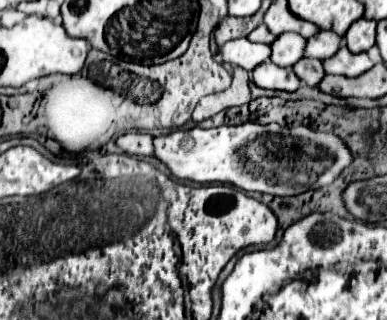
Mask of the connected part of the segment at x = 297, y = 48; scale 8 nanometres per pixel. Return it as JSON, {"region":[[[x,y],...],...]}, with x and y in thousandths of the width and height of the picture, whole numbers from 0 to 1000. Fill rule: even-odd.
{"region":[[[734,103],[703,134],[703,197],[724,209],[755,209],[786,178],[791,122],[770,103]]]}

